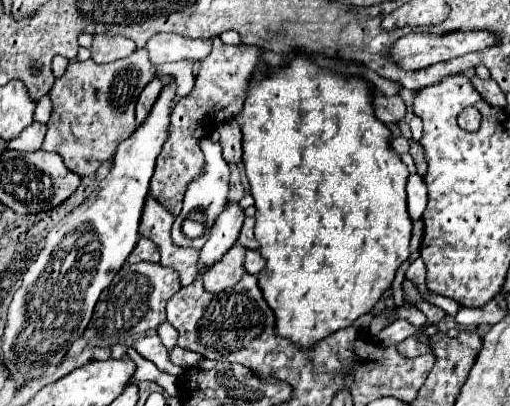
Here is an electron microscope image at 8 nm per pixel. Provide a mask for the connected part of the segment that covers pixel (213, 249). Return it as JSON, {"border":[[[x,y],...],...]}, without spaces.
{"border":[[[227,203],[227,211],[219,215],[215,225],[209,231],[209,239],[201,249],[199,261],[197,261],[197,277],[203,275],[205,269],[215,265],[223,259],[223,255],[237,243],[237,237],[243,227],[243,209],[237,203]]]}

